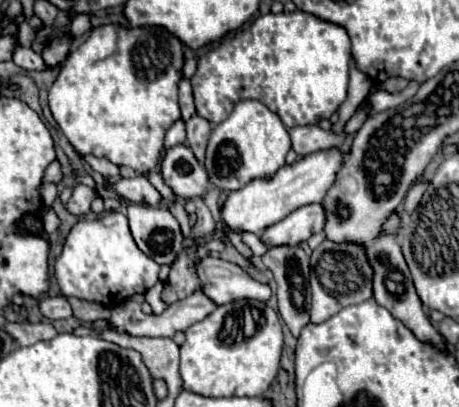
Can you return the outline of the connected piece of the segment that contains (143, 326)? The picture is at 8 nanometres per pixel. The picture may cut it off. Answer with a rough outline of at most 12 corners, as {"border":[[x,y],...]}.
{"border":[[198,291],[160,315],[144,315],[144,295],[128,297],[106,319],[132,337],[174,337],[216,309]]}

